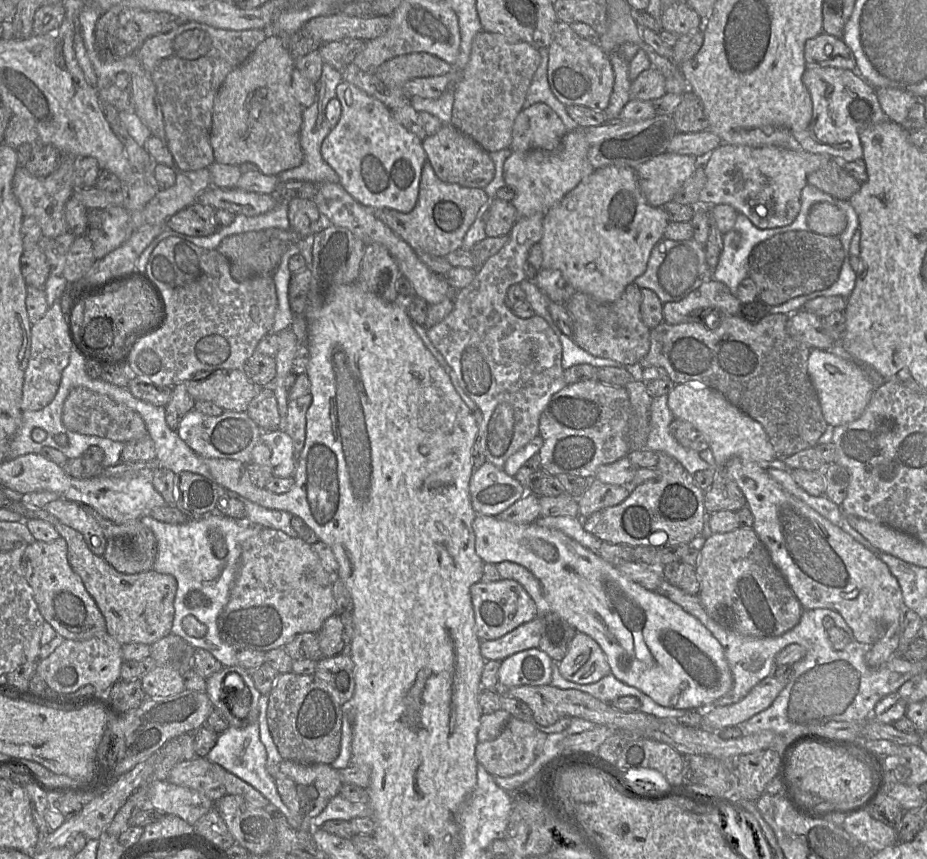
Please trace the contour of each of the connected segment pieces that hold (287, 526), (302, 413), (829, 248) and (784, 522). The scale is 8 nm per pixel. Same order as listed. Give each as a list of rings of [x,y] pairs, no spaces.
[[[226,490],[233,497],[239,498],[245,505],[245,519],[249,522],[283,531],[290,537],[298,534],[291,526],[292,515],[289,512],[275,509],[268,509],[252,501],[242,498],[234,491]]]
[[[311,393],[289,401],[285,422],[282,423],[282,429],[279,429],[285,431],[293,440],[296,467],[298,464],[298,457],[305,444],[306,413],[311,405],[311,402]]]
[[[810,230],[790,231],[777,234],[752,250],[748,277],[758,289],[758,298],[776,307],[800,296],[830,289],[838,281],[842,265],[843,249],[837,236],[824,236]]]
[[[733,457],[729,459],[720,469],[723,469],[726,474],[736,482],[742,494],[744,495],[746,506],[750,509],[753,515],[752,529],[767,549],[771,560],[787,581],[788,585],[795,594],[796,598],[799,600],[804,610],[822,608],[831,609],[838,612],[850,627],[853,639],[866,646],[871,646],[877,640],[879,640],[886,631],[887,627],[889,627],[893,623],[900,622],[902,611],[905,608],[901,589],[898,585],[897,579],[890,573],[888,567],[878,557],[876,557],[872,552],[870,552],[863,545],[857,542],[851,535],[843,531],[842,528],[834,525],[809,505],[807,505],[805,502],[787,492],[777,481],[775,481],[770,476],[767,469],[763,465],[746,461],[740,457]]]

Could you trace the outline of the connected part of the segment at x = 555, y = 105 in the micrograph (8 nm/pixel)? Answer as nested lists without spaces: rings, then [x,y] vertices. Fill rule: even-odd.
[[[548,48],[539,49],[540,64],[535,71],[528,88],[523,108],[536,103],[547,104],[562,120],[567,132],[577,129],[578,124],[569,116],[566,105],[561,103],[553,94],[548,82]]]

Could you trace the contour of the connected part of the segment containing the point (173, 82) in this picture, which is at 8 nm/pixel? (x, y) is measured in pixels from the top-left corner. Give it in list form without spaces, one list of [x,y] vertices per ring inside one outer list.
[[[187,21],[178,27],[147,38],[135,53],[157,91],[165,127],[165,142],[177,171],[196,171],[215,163],[210,144],[215,97],[226,76],[241,65],[268,35],[266,29],[229,30]]]

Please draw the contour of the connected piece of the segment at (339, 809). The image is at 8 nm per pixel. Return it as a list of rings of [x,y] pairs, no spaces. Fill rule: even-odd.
[[[339,793],[329,801],[319,815],[311,819],[311,836],[315,830],[321,828],[329,820],[350,821],[357,817],[371,817],[369,804],[350,802]]]

